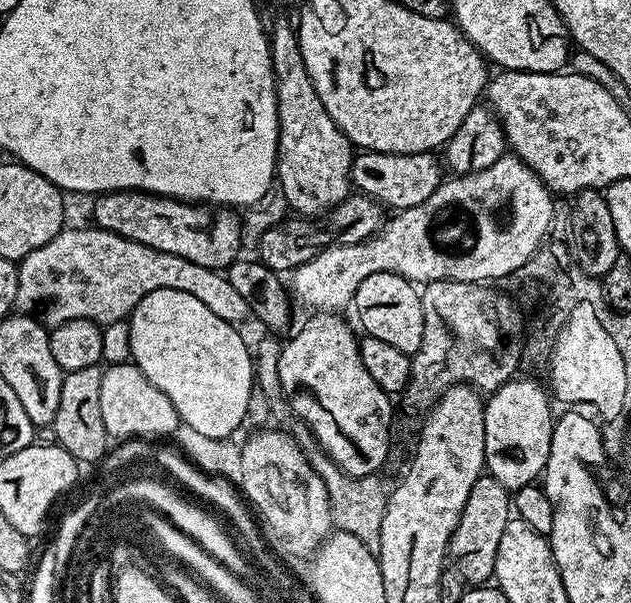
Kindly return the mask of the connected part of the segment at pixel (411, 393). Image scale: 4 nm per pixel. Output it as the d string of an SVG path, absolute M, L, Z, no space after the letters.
M449 279L443 281L435 281L434 283L424 284L423 290L420 292L423 307L423 345L419 345L419 349L411 357L412 374L409 377L409 383L403 392L403 399L409 407L422 407L428 409L441 398L441 394L448 387L456 387L458 385L468 385L477 388L482 393L492 393L498 387L502 387L504 383L508 383L510 379L518 374L517 366L522 366L522 344L520 342L513 343L513 339L520 340L521 335L521 311L508 299L505 295L500 295L497 291L492 291L492 286L478 285L475 283L452 283Z

